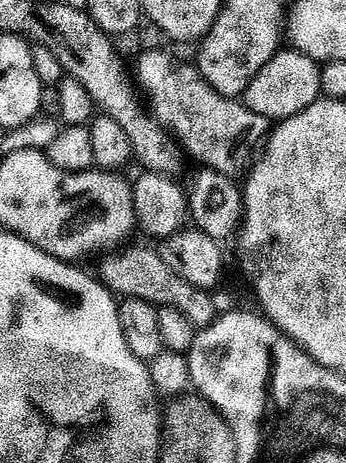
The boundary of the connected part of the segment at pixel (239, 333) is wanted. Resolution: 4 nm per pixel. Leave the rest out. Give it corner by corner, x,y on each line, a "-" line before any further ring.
238,308
218,315
215,322
205,327
202,325
196,331
193,344
186,353
190,382
194,393
210,403
222,416
225,424
232,428
246,428
263,422
267,413
272,356
279,358
279,354
283,354
283,362
287,362
287,366
315,366
317,364
291,338
280,333
262,313
252,310

